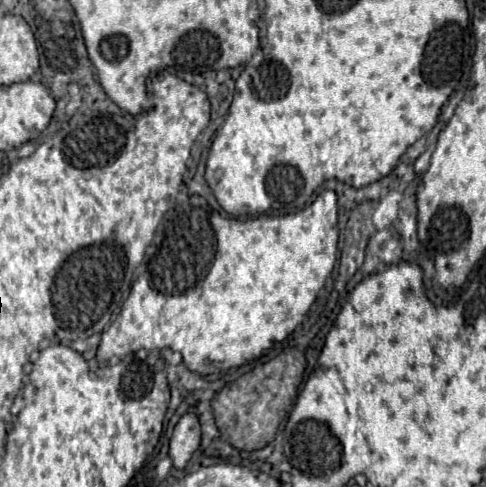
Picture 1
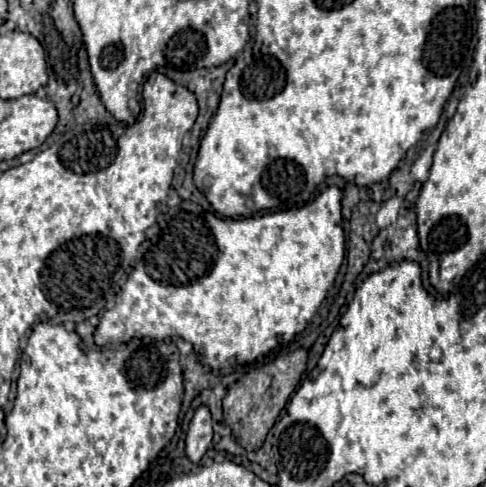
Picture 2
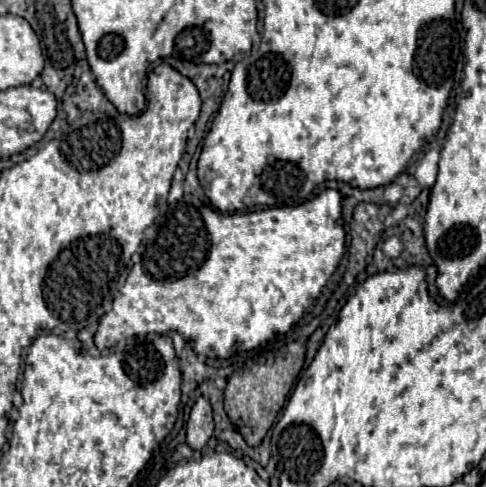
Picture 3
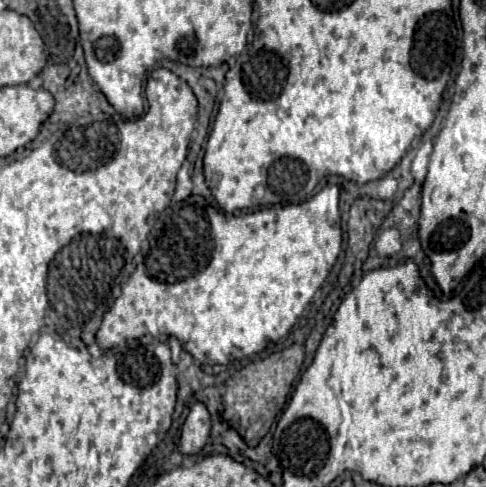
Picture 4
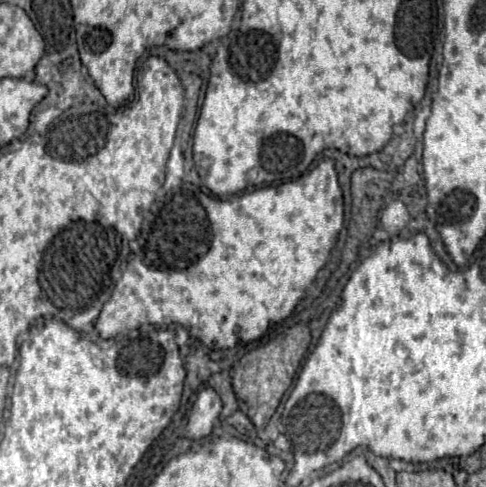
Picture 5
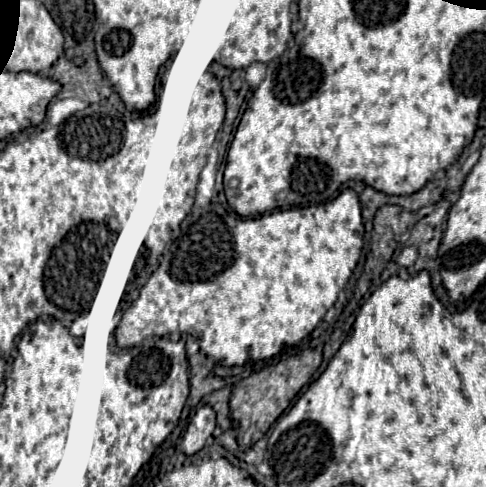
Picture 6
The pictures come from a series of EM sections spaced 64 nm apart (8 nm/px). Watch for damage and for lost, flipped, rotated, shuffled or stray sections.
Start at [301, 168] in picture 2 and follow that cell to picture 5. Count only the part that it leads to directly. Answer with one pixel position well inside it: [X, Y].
[340, 42]

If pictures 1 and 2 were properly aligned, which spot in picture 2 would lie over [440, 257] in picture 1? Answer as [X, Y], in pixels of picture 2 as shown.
[441, 259]

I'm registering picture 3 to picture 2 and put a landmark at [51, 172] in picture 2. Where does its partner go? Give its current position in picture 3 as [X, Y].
[57, 171]

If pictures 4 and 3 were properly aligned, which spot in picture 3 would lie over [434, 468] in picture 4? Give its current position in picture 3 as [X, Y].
[430, 467]

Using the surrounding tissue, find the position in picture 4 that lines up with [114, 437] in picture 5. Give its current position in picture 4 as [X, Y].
[112, 445]

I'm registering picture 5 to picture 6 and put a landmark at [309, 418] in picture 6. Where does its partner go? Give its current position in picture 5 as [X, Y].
[315, 387]

